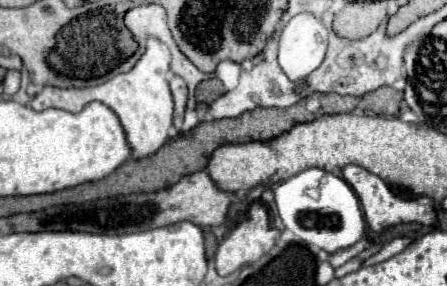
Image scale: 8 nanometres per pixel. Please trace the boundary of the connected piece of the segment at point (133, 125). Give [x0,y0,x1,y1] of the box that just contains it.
[31,39,175,159]

